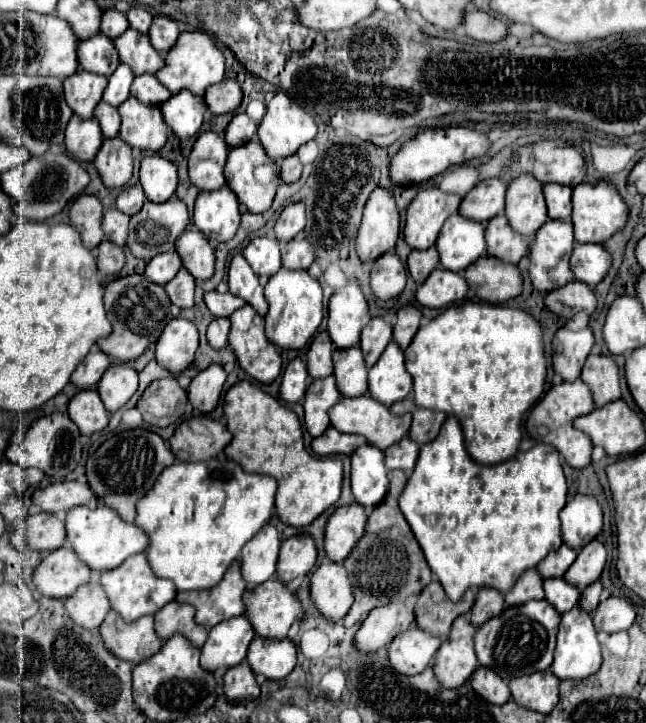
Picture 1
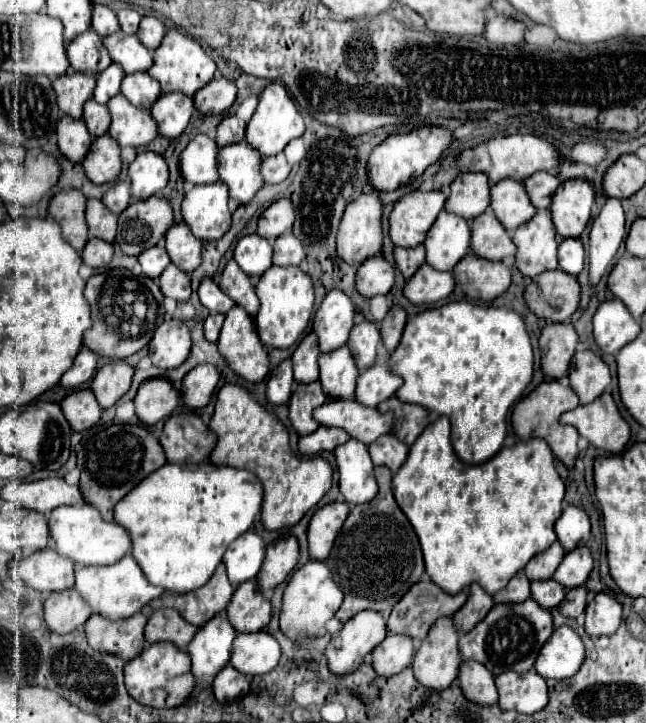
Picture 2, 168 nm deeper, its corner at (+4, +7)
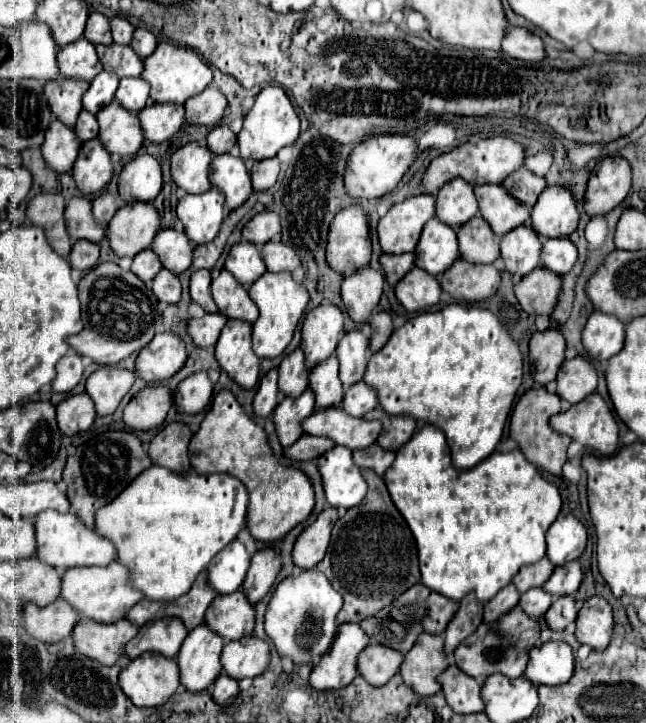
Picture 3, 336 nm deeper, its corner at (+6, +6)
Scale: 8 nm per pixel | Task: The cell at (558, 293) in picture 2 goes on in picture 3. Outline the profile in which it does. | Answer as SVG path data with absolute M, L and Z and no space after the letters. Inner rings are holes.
M535 268L515 282L515 296L527 314L551 316L561 294L561 278L549 268Z

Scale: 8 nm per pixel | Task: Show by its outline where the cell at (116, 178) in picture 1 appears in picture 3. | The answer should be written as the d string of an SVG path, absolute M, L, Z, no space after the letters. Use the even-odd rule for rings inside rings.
M93 138L81 146L79 158L73 166L73 178L77 188L85 194L101 192L113 176L111 154L105 150L99 138Z

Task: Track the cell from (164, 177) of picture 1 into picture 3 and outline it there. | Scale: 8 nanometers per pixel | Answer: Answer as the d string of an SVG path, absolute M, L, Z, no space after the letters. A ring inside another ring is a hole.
M135 156L127 162L119 176L119 196L123 202L151 202L161 190L161 166L159 162L149 156Z

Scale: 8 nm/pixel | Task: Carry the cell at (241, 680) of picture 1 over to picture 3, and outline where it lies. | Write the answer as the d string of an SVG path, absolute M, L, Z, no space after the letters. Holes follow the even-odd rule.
M225 672L213 682L213 690L211 690L211 698L219 704L219 706L229 706L239 694L239 684L237 680L233 680L231 676L227 676Z

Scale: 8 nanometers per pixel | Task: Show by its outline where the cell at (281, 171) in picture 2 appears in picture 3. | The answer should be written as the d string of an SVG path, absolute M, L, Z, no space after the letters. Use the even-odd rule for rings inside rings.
M269 158L269 160L259 160L251 168L251 182L253 190L267 190L277 182L279 176L279 160Z

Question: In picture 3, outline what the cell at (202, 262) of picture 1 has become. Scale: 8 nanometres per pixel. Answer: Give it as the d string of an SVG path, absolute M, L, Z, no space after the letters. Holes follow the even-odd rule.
M163 228L157 232L151 248L159 256L163 268L171 270L173 274L185 272L193 262L191 242L179 228Z

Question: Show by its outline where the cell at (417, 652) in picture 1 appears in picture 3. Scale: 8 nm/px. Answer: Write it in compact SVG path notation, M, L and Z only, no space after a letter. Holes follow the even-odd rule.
M369 644L361 656L359 656L359 672L361 676L373 684L373 686L383 686L393 678L403 662L403 654L399 650L393 650L389 646L377 646Z

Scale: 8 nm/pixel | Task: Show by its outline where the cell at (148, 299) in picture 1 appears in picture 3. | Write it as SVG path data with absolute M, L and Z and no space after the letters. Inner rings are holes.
M103 262L81 278L79 300L85 328L77 336L69 336L67 342L77 354L97 364L117 364L133 352L139 352L155 336L157 298L153 290L133 272L123 272L113 262Z

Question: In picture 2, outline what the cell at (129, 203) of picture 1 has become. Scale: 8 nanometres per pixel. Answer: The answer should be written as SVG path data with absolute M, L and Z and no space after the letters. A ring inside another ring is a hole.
M123 181L123 183L117 183L113 185L103 197L101 197L103 205L113 211L115 215L119 215L123 209L127 209L129 201L131 201L131 193L129 193L129 181Z

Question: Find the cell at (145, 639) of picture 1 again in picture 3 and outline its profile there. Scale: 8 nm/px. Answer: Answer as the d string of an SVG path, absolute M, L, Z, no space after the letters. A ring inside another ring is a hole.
M81 618L73 630L75 650L105 666L113 666L125 656L125 644L137 636L137 628L127 618L113 624L99 624L89 618Z

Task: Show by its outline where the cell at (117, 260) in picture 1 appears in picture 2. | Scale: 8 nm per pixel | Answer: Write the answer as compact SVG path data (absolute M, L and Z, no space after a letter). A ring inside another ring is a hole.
M95 237L87 241L87 245L83 247L83 253L81 253L83 263L93 267L93 269L107 267L111 257L113 257L113 245L107 241L99 241Z

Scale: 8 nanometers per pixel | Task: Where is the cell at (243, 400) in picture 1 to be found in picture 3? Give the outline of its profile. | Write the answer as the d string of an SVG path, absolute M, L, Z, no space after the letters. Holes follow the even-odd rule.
M221 390L211 410L205 414L199 432L191 438L189 456L195 472L227 472L245 482L249 488L247 526L255 540L273 542L283 538L291 528L305 522L315 506L315 490L309 476L293 466L281 464L267 440L267 432L249 418L229 390Z

